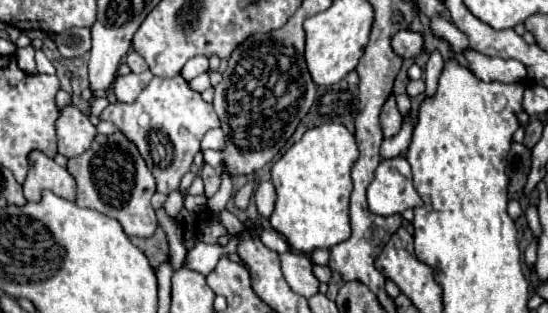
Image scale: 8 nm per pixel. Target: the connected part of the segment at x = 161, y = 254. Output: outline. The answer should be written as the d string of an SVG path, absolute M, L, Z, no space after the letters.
M159 227L155 231L155 235L151 235L149 239L139 239L139 237L133 237L131 239L149 259L149 263L157 269L163 261L169 259L169 245L167 245L167 239L165 239L165 233L163 229Z

